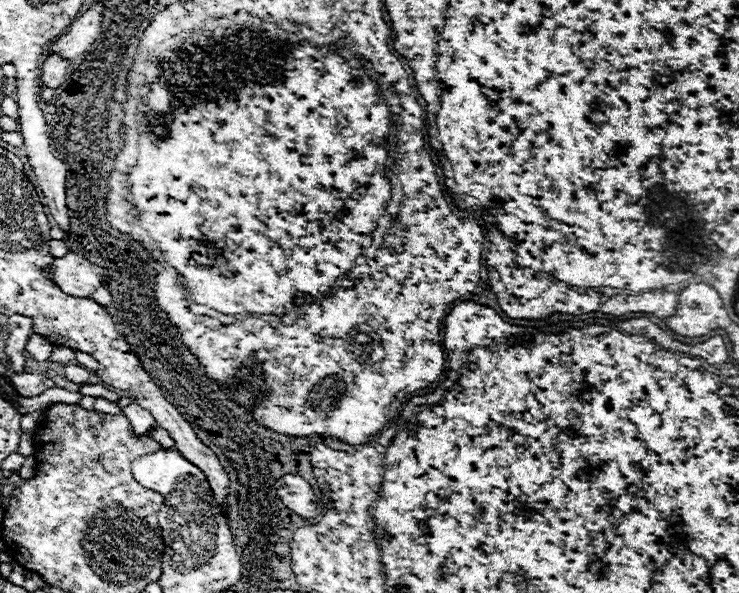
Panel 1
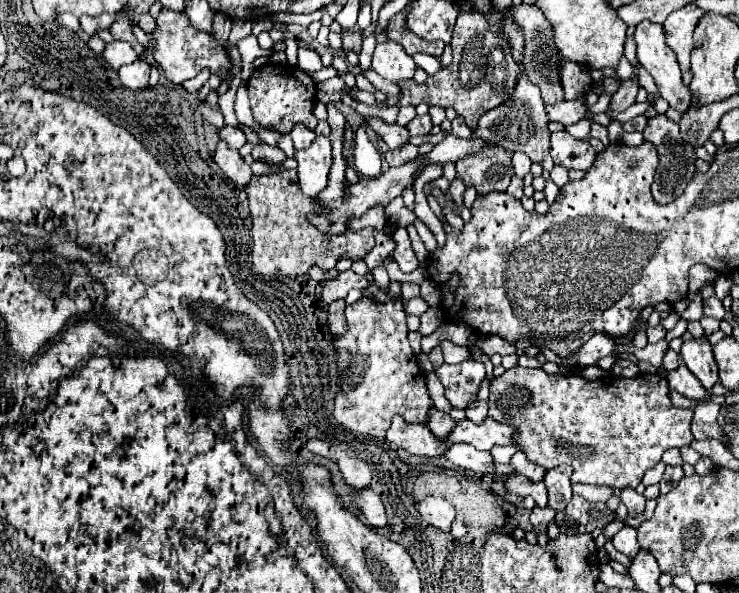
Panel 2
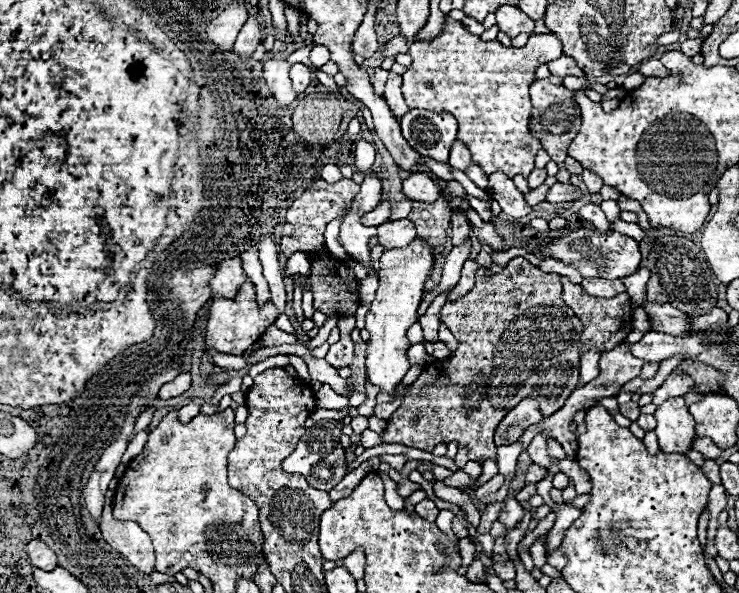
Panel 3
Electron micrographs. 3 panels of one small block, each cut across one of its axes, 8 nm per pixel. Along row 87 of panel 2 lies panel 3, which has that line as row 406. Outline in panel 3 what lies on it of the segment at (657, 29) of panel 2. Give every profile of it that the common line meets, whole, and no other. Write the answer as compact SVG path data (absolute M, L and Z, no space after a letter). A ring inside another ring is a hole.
M684 397L669 398L664 404L660 404L654 412L654 418L658 420L654 432L658 436L662 452L684 454L686 450L692 448L696 430L694 430L694 420L688 414Z

